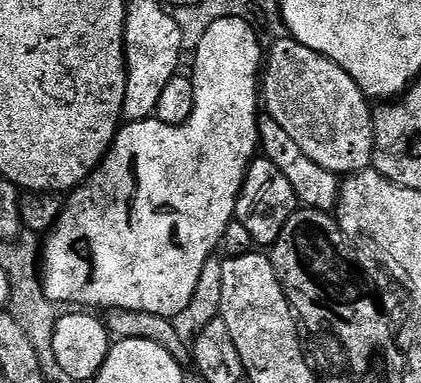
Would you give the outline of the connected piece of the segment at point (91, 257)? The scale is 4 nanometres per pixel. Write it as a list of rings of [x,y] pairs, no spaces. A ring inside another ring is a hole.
[[[226,17],[217,19],[205,35],[201,35],[201,43],[193,50],[195,57],[195,106],[193,115],[183,125],[166,125],[158,119],[133,121],[124,124],[115,134],[115,142],[103,157],[103,162],[95,168],[95,172],[66,198],[63,213],[59,222],[46,234],[41,245],[41,288],[50,301],[63,307],[82,307],[87,311],[110,311],[124,309],[125,311],[149,311],[149,315],[161,315],[174,318],[185,307],[189,307],[189,299],[193,299],[193,291],[197,291],[197,279],[201,279],[201,269],[209,258],[216,256],[220,248],[226,228],[235,220],[235,204],[247,174],[247,168],[260,152],[259,119],[261,116],[261,66],[265,61],[265,49],[262,49],[261,38],[255,28],[245,19]]]

